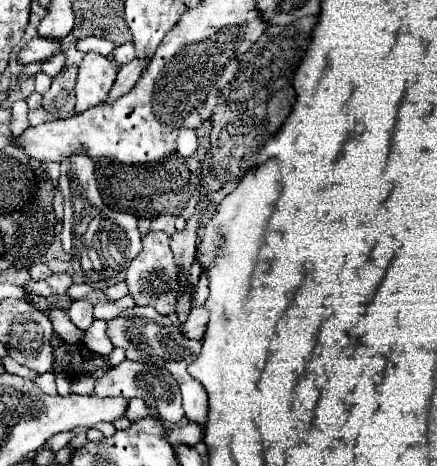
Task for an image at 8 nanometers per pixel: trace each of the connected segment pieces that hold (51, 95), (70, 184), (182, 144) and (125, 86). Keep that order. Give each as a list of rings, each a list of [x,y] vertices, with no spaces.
[[[70,66],[70,68],[64,68],[56,78],[52,78],[52,86],[44,94],[44,102],[42,102],[42,106],[48,112],[56,112],[56,114],[62,114],[62,116],[74,114],[76,74],[78,74],[78,68]]]
[[[74,152],[74,156],[60,162],[58,186],[64,198],[64,228],[60,240],[64,252],[70,254],[78,280],[94,288],[108,288],[122,282],[130,262],[142,250],[136,216],[116,212],[102,202],[94,176],[94,160],[86,152]]]
[[[182,130],[178,136],[178,154],[182,158],[188,158],[196,152],[196,148],[198,148],[198,140],[196,140],[194,130]]]
[[[132,60],[132,62],[120,66],[118,76],[116,76],[116,82],[114,82],[114,86],[112,86],[112,90],[108,92],[108,96],[106,96],[104,102],[114,102],[118,96],[130,92],[130,88],[134,88],[134,84],[136,84],[138,78],[140,78],[142,66],[144,66],[144,64],[138,62],[138,60]]]

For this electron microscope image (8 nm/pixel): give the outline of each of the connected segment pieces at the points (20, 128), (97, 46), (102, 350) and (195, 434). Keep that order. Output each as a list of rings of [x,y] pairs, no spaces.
[[[18,100],[12,105],[11,132],[14,137],[20,136],[28,127],[28,105],[26,100]]]
[[[84,38],[84,40],[80,40],[80,42],[76,44],[76,48],[82,50],[82,52],[94,50],[94,52],[98,52],[98,54],[108,56],[108,54],[112,54],[114,44],[112,44],[110,40],[104,40],[104,38]]]
[[[94,320],[90,324],[90,328],[84,332],[82,342],[98,354],[110,354],[114,350],[114,344],[110,342],[110,338],[106,334],[106,328],[108,328],[108,324],[104,320]]]
[[[190,422],[188,426],[184,426],[184,428],[174,428],[174,430],[170,430],[168,432],[168,442],[176,448],[176,446],[180,446],[180,444],[184,444],[184,446],[194,446],[196,442],[200,442],[202,440],[202,428],[198,426],[198,424],[194,424],[194,422]]]

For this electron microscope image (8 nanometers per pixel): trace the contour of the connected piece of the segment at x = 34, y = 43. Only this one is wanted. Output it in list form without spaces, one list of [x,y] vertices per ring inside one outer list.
[[[36,36],[32,38],[18,54],[20,62],[28,64],[28,62],[42,62],[54,54],[62,52],[62,40],[50,40],[50,38],[42,38]]]

